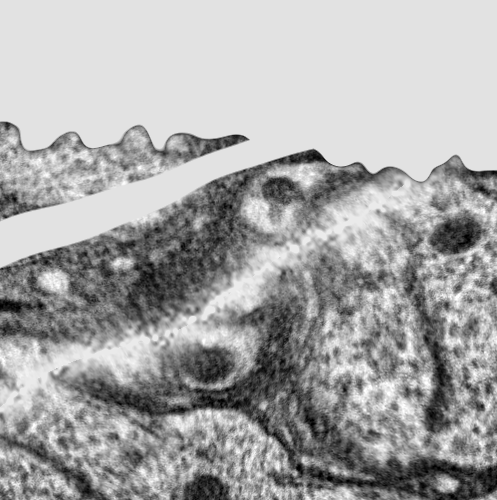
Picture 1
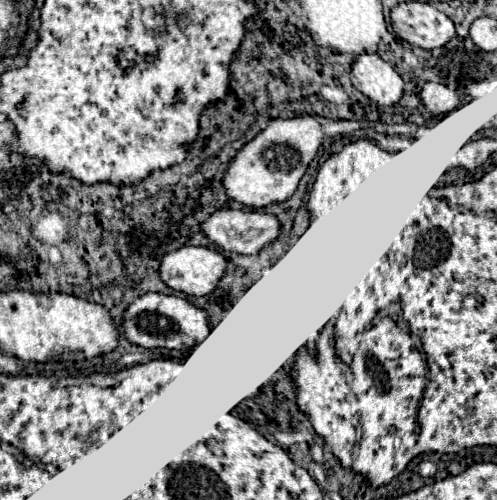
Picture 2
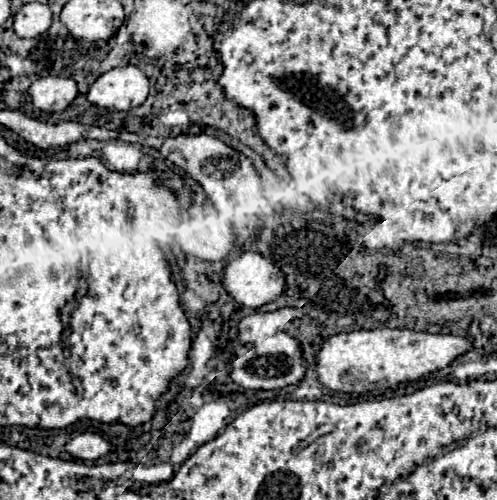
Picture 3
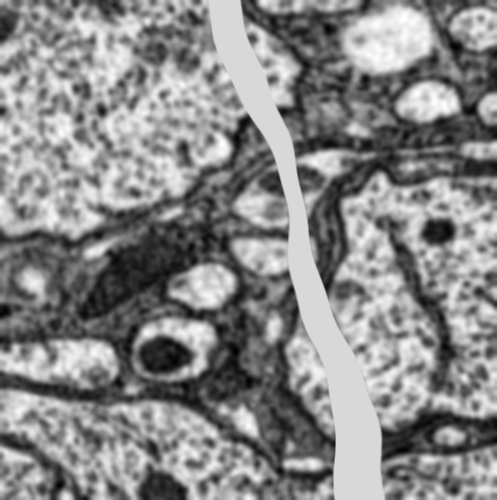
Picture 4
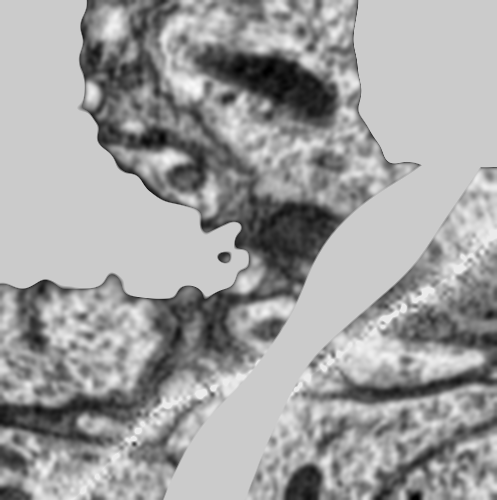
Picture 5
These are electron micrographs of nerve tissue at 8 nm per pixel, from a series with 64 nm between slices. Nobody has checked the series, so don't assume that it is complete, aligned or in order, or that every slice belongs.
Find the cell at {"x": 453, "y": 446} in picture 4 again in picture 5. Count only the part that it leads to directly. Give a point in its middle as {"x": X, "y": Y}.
{"x": 92, "y": 422}

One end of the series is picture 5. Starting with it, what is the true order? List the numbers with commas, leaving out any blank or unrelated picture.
5, 3, 4, 1, 2

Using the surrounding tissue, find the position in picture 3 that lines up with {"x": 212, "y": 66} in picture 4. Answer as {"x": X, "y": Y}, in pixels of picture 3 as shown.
{"x": 288, "y": 38}

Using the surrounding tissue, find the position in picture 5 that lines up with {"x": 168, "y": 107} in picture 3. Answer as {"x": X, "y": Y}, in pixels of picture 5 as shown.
{"x": 124, "y": 111}

